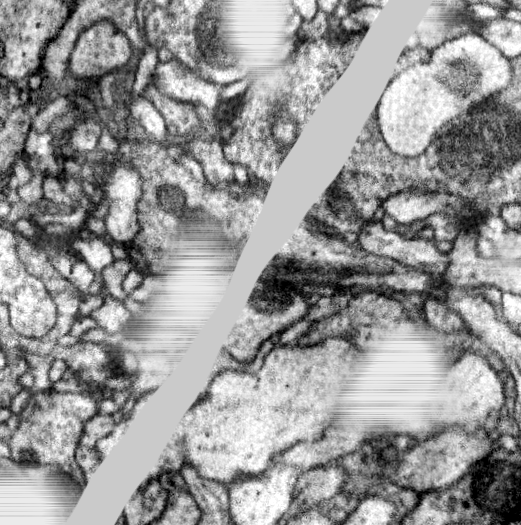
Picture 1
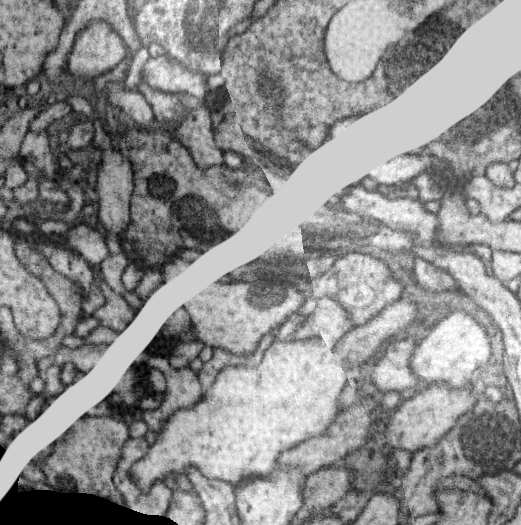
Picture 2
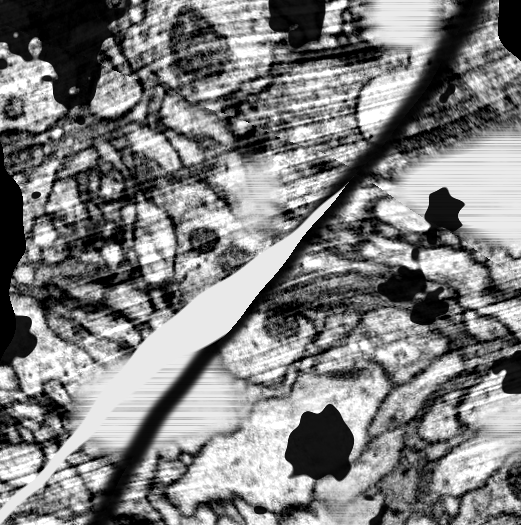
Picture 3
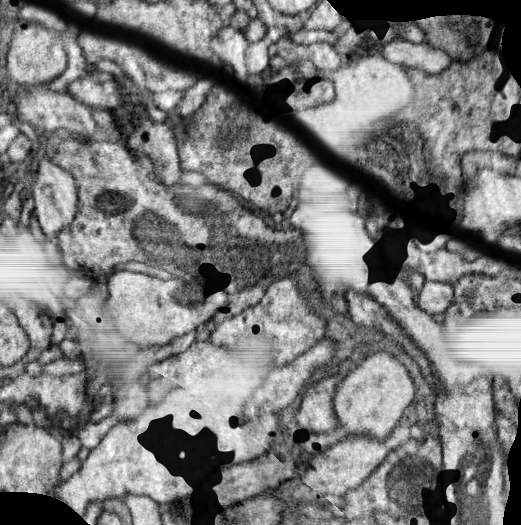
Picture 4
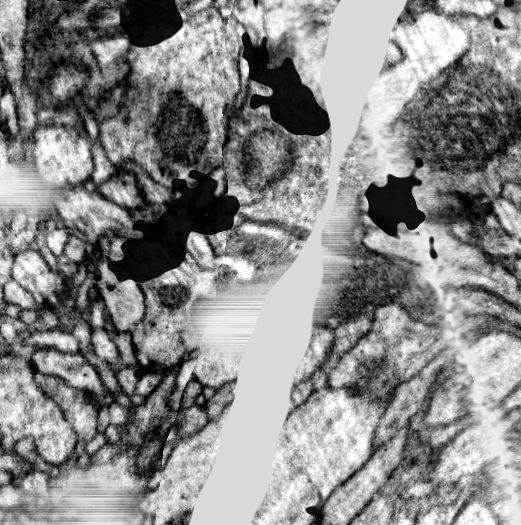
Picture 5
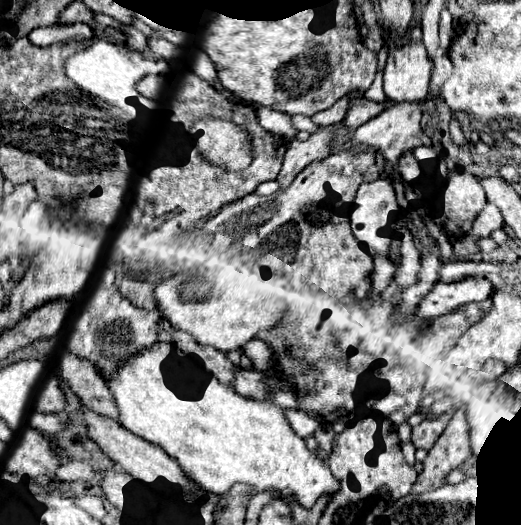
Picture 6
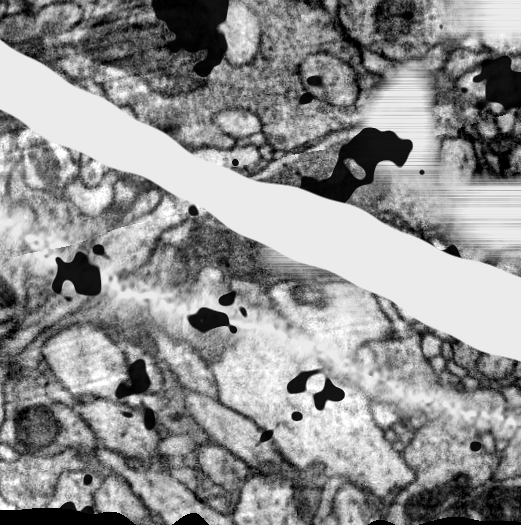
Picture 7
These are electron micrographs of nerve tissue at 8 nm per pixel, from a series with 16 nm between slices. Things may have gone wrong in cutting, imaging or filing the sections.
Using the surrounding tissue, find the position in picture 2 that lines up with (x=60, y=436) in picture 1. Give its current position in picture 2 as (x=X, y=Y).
(x=96, y=460)

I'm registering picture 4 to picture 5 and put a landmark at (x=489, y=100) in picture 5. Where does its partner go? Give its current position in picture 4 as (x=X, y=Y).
(x=408, y=160)

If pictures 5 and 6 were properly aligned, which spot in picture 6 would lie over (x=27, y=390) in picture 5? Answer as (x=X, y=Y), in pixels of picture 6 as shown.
(x=498, y=314)

